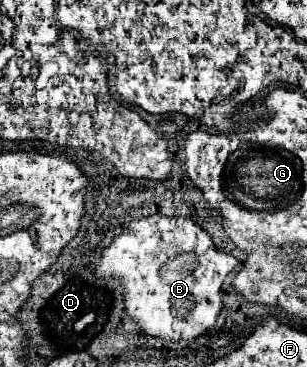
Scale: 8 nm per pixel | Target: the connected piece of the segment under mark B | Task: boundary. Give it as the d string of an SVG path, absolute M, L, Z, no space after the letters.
M161 214L131 222L113 244L103 252L103 258L94 270L96 278L117 278L125 292L125 312L143 328L147 336L161 340L195 340L215 324L221 312L221 286L225 276L239 264L231 254L221 252L211 236L187 218L167 218Z

